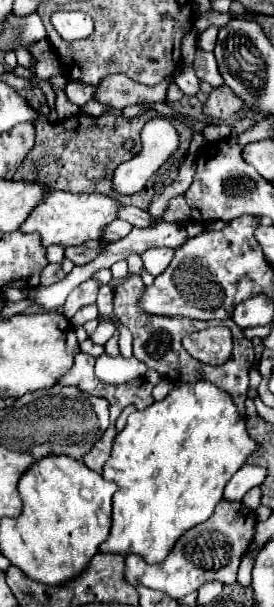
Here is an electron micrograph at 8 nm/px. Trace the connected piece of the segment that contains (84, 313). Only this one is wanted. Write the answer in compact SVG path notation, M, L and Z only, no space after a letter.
M83 306L75 316L73 316L73 320L71 320L71 324L75 326L75 328L79 328L79 326L83 326L85 322L89 322L89 320L95 320L99 314L97 314L97 306Z

